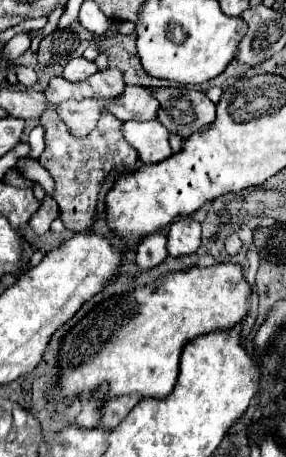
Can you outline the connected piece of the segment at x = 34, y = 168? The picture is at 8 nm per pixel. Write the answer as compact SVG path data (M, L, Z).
M20 159L16 163L16 167L22 171L24 177L40 183L40 187L46 191L48 197L54 197L54 181L50 177L50 173L46 173L46 169L38 163L38 161L30 161L30 159Z

